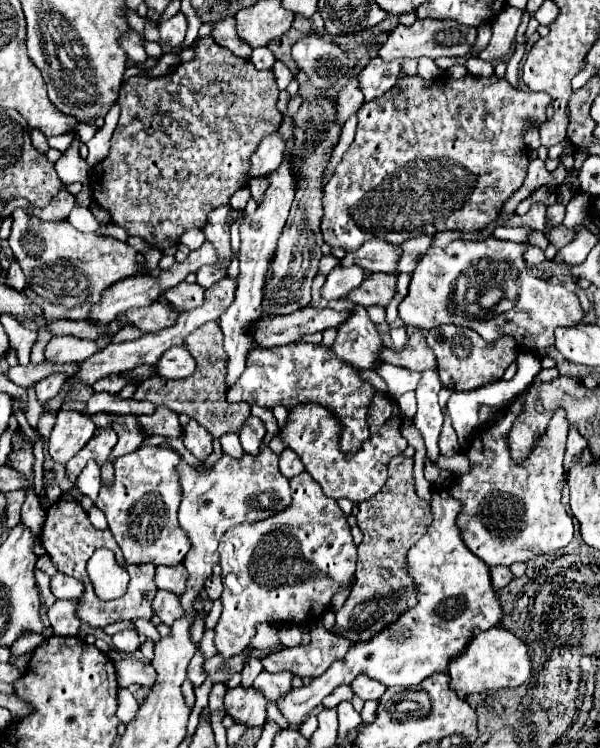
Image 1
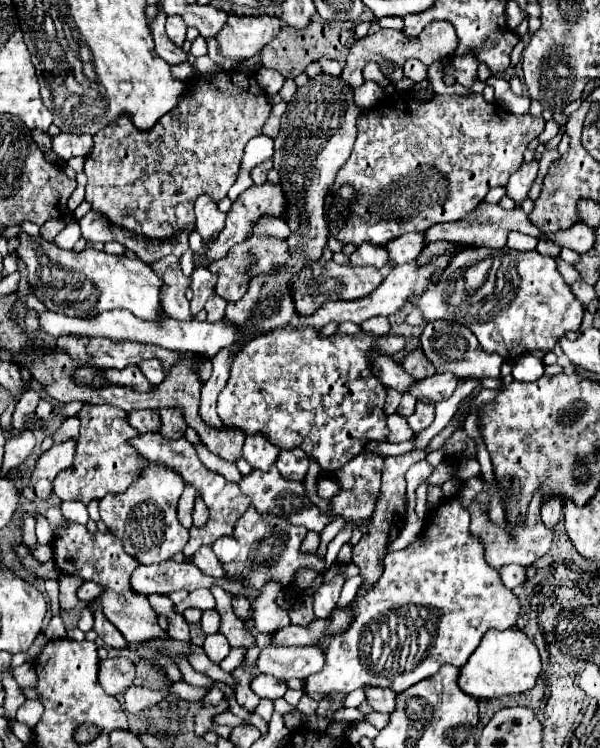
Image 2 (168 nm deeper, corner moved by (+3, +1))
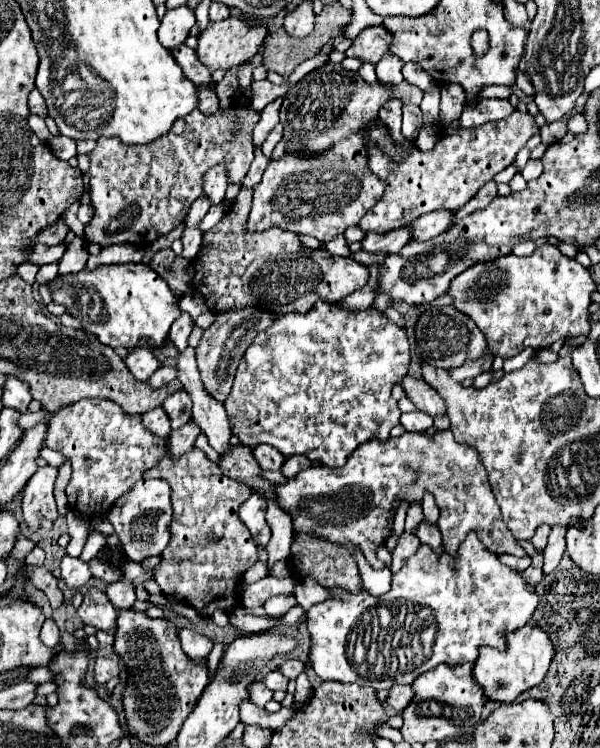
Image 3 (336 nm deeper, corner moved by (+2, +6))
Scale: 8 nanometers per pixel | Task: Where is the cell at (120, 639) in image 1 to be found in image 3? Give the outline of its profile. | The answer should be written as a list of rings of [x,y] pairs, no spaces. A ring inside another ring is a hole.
[[[89,588],[89,592],[83,598],[81,608],[77,610],[79,618],[83,620],[83,624],[91,624],[97,630],[105,630],[105,632],[113,632],[115,620],[117,620],[117,608],[107,600],[105,592],[97,590],[97,588]]]

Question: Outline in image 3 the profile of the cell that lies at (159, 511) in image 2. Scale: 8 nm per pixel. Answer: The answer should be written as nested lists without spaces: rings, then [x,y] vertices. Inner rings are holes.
[[[139,480],[131,492],[127,492],[127,496],[121,496],[111,506],[107,520],[113,524],[129,560],[143,562],[151,556],[159,556],[171,538],[171,486],[165,480]]]

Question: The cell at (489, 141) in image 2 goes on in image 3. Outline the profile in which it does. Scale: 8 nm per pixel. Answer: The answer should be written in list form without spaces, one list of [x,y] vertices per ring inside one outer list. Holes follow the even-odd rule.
[[[515,110],[503,120],[487,122],[477,128],[461,128],[459,124],[459,120],[453,120],[449,126],[443,126],[437,144],[427,152],[419,150],[413,142],[407,150],[393,140],[395,150],[399,152],[399,162],[387,156],[387,152],[383,152],[365,130],[363,140],[369,152],[367,166],[375,176],[387,180],[387,188],[383,198],[359,220],[359,228],[363,232],[391,232],[439,208],[447,208],[453,212],[459,210],[479,192],[481,186],[493,180],[497,172],[505,170],[515,162],[517,152],[525,146],[531,136],[539,134],[539,126],[535,124],[533,116],[529,112],[523,114],[519,110]]]

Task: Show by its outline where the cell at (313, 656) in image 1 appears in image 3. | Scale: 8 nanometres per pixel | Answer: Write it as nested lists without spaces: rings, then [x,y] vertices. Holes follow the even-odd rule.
[[[287,658],[279,664],[279,672],[287,678],[297,678],[297,674],[303,670],[303,662],[295,660],[295,658]]]

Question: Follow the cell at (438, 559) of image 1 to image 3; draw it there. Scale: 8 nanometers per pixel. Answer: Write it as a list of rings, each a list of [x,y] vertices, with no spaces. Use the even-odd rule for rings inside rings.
[[[469,532],[467,540],[459,544],[457,556],[447,556],[445,550],[439,556],[427,544],[421,544],[419,550],[405,560],[403,568],[392,575],[391,589],[383,596],[373,596],[363,586],[359,592],[343,592],[343,588],[327,588],[327,592],[331,592],[331,598],[315,604],[307,612],[313,670],[321,680],[357,682],[373,686],[375,690],[389,690],[395,684],[413,684],[417,676],[433,670],[439,664],[455,666],[475,662],[479,646],[503,648],[503,634],[525,626],[539,604],[537,594],[527,588],[519,572],[501,564],[493,552],[487,552],[481,540],[477,540],[475,532]],[[399,602],[401,606],[397,606]],[[377,606],[389,608],[389,612],[393,614],[391,626],[379,626]],[[347,636],[357,636],[357,672],[351,664],[351,656],[347,656]],[[401,636],[405,636],[405,646],[401,646],[399,642]]]

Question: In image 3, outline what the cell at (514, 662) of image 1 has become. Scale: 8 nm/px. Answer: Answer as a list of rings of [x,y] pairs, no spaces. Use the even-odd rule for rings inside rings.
[[[523,626],[507,634],[507,648],[479,648],[479,656],[473,666],[473,678],[483,688],[489,700],[513,702],[521,692],[537,686],[553,658],[553,644],[549,636],[537,626]]]

